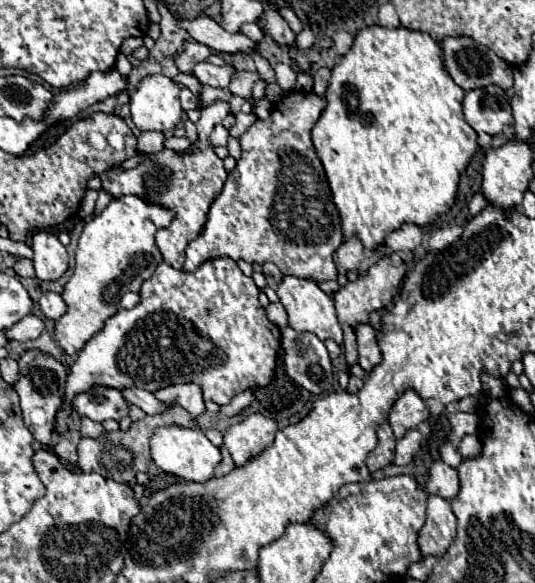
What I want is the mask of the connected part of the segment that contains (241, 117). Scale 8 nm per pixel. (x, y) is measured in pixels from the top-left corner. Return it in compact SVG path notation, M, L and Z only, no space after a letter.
M238 113L238 115L236 115L236 125L230 127L230 135L238 139L238 137L240 137L240 135L242 135L254 121L256 121L256 115L252 115L252 113L248 113L248 115Z

